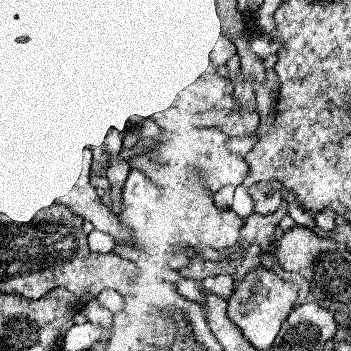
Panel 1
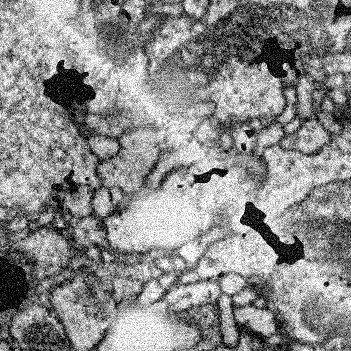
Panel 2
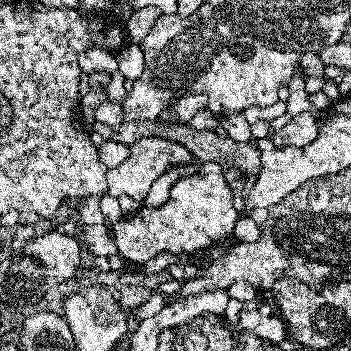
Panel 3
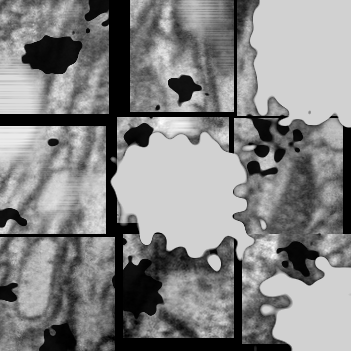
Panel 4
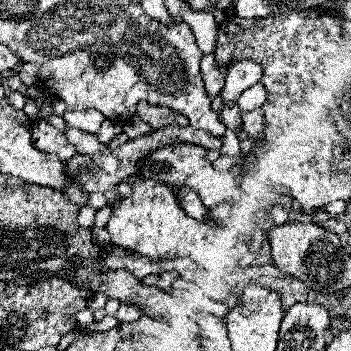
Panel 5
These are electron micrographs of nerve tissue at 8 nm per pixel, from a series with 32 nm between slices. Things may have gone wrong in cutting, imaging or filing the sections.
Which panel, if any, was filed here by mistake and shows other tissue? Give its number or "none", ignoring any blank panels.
4

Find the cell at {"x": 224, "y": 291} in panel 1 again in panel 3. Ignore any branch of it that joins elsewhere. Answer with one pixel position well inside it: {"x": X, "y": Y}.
{"x": 131, "y": 297}

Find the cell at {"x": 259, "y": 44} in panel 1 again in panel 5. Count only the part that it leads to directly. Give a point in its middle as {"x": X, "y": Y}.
{"x": 240, "y": 77}

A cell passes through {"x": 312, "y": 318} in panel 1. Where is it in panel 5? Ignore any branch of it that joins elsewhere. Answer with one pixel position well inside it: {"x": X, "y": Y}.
{"x": 302, "y": 335}

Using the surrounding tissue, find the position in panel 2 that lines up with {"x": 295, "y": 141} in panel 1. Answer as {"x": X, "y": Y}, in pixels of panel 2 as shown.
{"x": 49, "y": 143}

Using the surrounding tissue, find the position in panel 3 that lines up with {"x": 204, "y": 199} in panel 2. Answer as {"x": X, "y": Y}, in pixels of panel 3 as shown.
{"x": 210, "y": 208}

